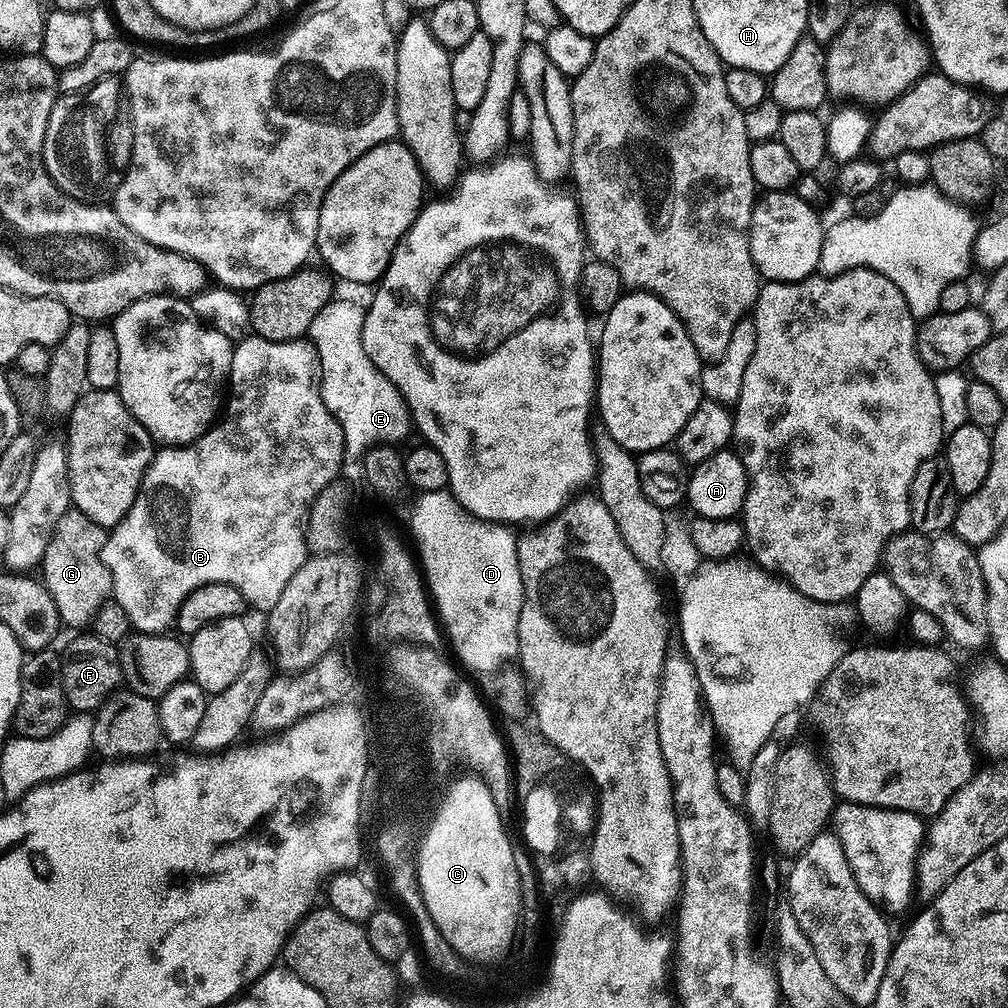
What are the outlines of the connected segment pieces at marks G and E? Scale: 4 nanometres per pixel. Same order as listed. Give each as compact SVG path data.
M73 506L66 514L62 514L62 518L58 518L58 522L48 539L44 558L38 565L39 571L44 571L42 583L54 598L54 606L58 606L61 625L68 627L69 624L70 627L76 628L72 630L83 629L80 628L83 624L84 627L91 625L98 606L112 596L112 575L100 557L100 551L107 537L108 532L105 528L98 526L98 522L94 522L94 518L86 518L86 514L82 514Z
M334 298L322 310L318 310L318 315L314 322L310 322L310 330L307 339L316 347L320 371L318 373L318 383L320 385L320 397L322 402L326 402L326 410L334 414L336 421L342 426L344 431L344 450L349 457L363 457L378 444L399 445L399 440L404 440L408 436L408 431L413 431L414 425L412 416L408 413L406 402L402 394L398 391L385 376L380 373L378 366L370 362L366 350L362 346L362 326L364 325L364 314L366 308L362 303L355 304L352 300L340 300Z

